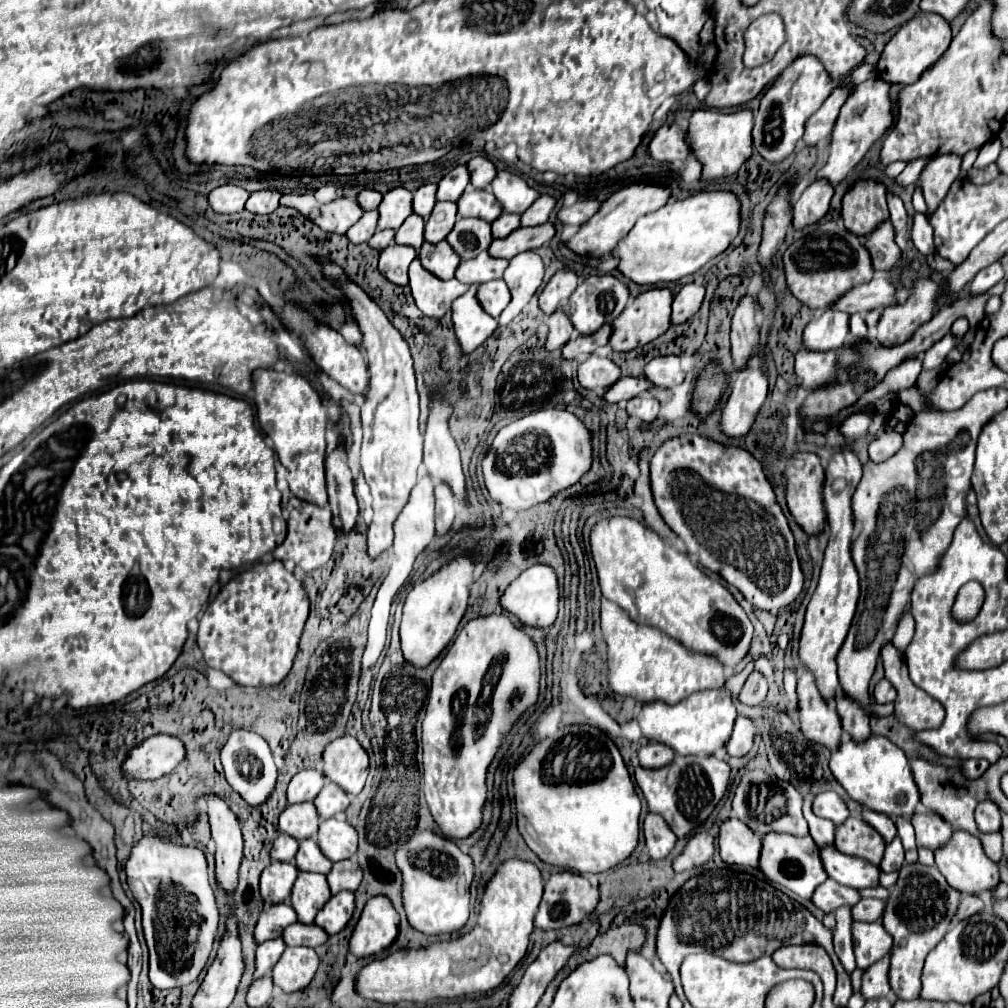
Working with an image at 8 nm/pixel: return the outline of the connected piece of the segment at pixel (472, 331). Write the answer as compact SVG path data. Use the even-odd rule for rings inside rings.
M471 286L469 292L453 302L453 324L463 354L471 354L475 348L479 348L497 328L497 320L485 314L485 310L479 306L475 290L477 286Z

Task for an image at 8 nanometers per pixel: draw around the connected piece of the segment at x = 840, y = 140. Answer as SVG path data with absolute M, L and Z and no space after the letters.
M871 76L869 80L865 80L853 88L851 96L845 100L845 104L839 112L839 118L833 128L831 154L829 154L825 166L817 172L817 178L825 178L825 180L829 180L831 186L837 186L851 172L851 168L857 162L861 162L861 158L873 146L873 142L877 142L887 132L887 128L893 122L889 88L891 88L891 84L877 76Z

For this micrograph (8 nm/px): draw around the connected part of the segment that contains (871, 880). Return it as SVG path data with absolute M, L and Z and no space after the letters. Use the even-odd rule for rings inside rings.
M833 844L821 848L821 860L829 878L835 878L845 886L861 890L861 888L877 888L879 884L879 872L881 872L879 866L863 858L841 854Z

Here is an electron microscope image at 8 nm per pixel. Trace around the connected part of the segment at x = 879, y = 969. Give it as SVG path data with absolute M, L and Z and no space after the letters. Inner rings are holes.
M889 956L883 958L883 962L877 962L873 968L865 970L863 988L861 988L861 994L865 998L875 998L875 994L889 994L891 992L887 970L889 970Z

